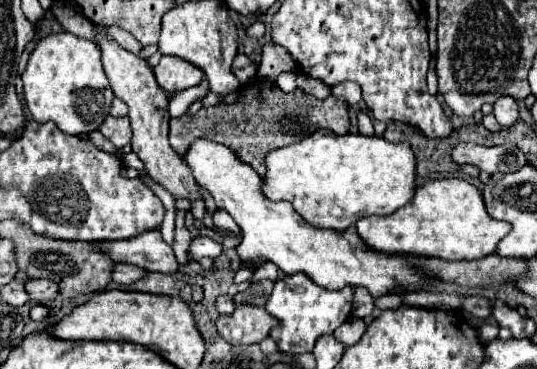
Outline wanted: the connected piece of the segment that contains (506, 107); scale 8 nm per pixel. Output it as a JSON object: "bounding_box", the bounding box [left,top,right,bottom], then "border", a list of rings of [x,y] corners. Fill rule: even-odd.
{"bounding_box":[493,97,517,127],"border":[[[501,97],[495,105],[493,105],[493,115],[495,119],[503,125],[503,127],[509,127],[517,121],[517,101],[513,97]]]}

